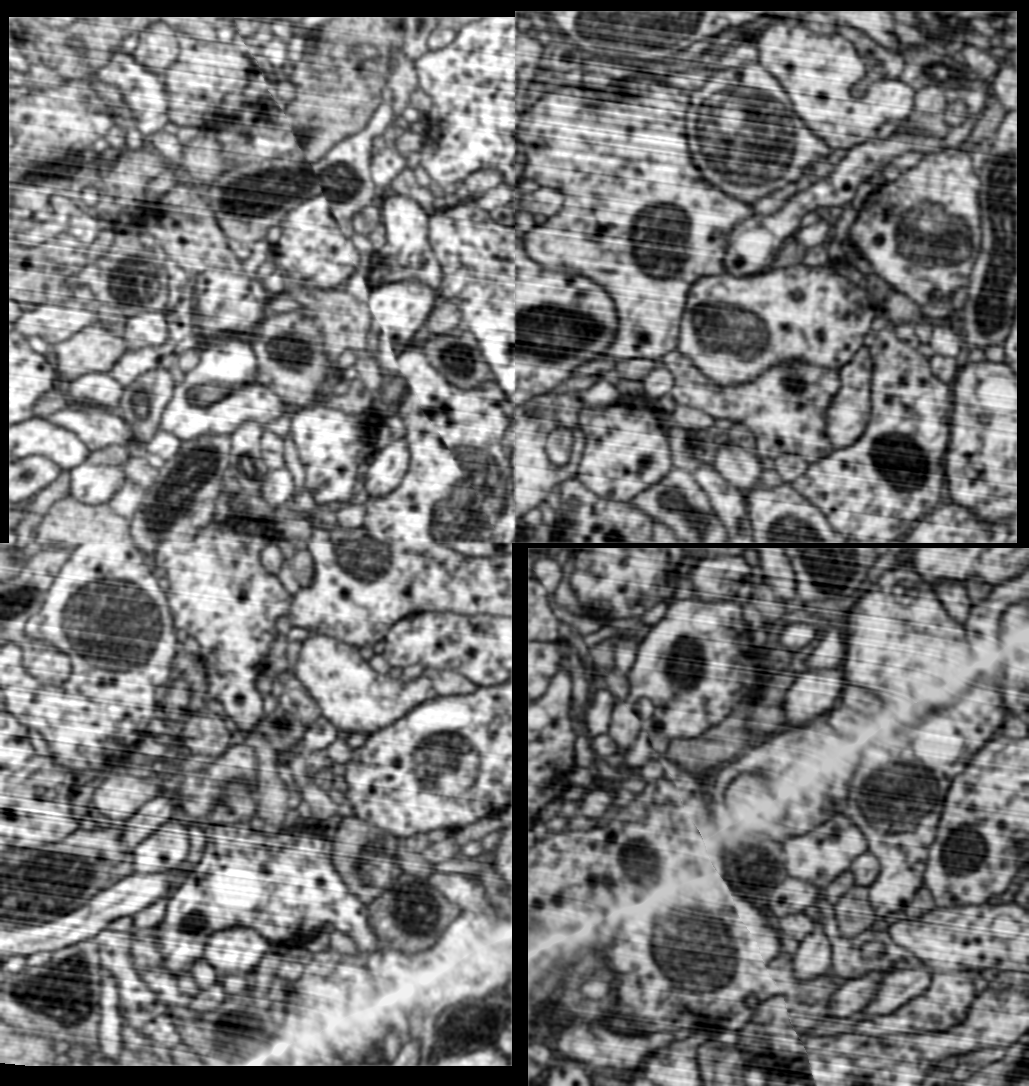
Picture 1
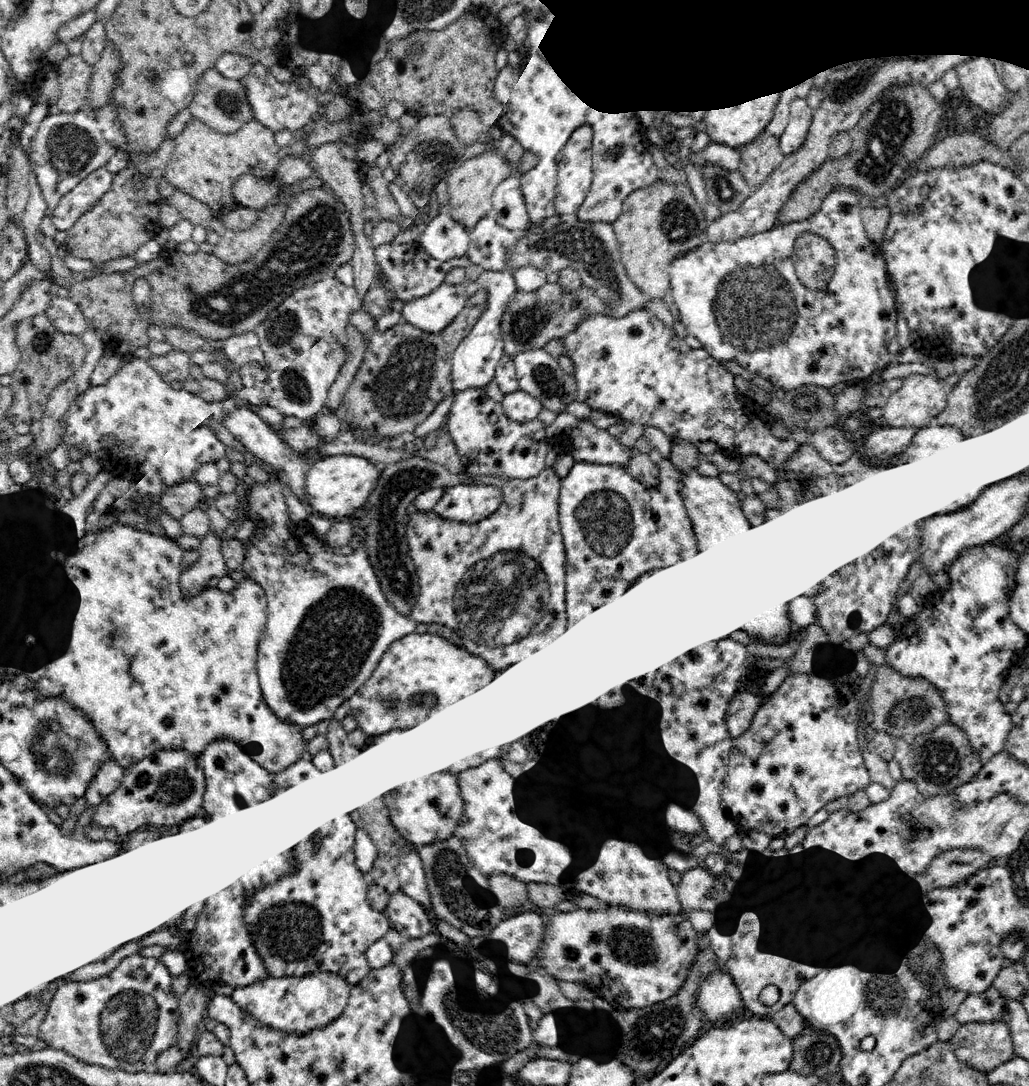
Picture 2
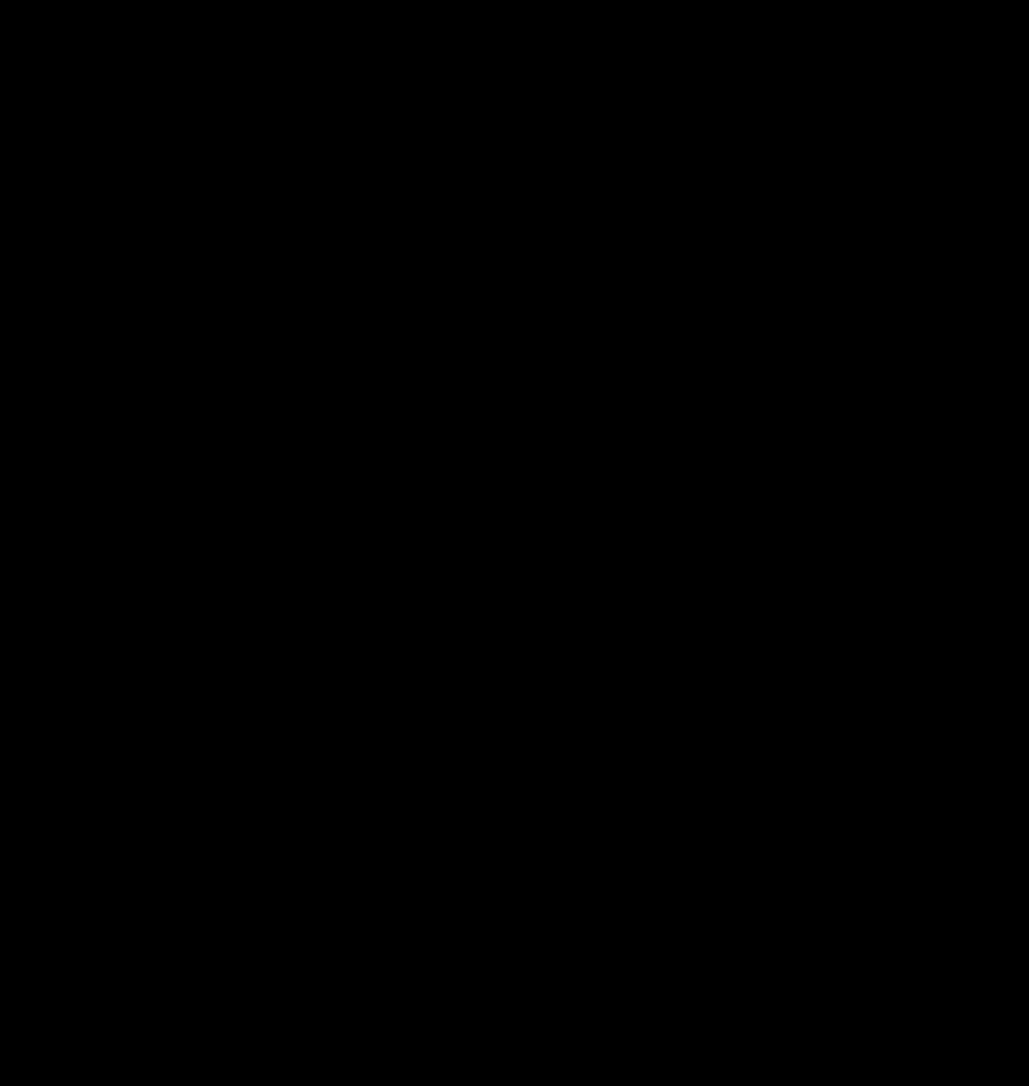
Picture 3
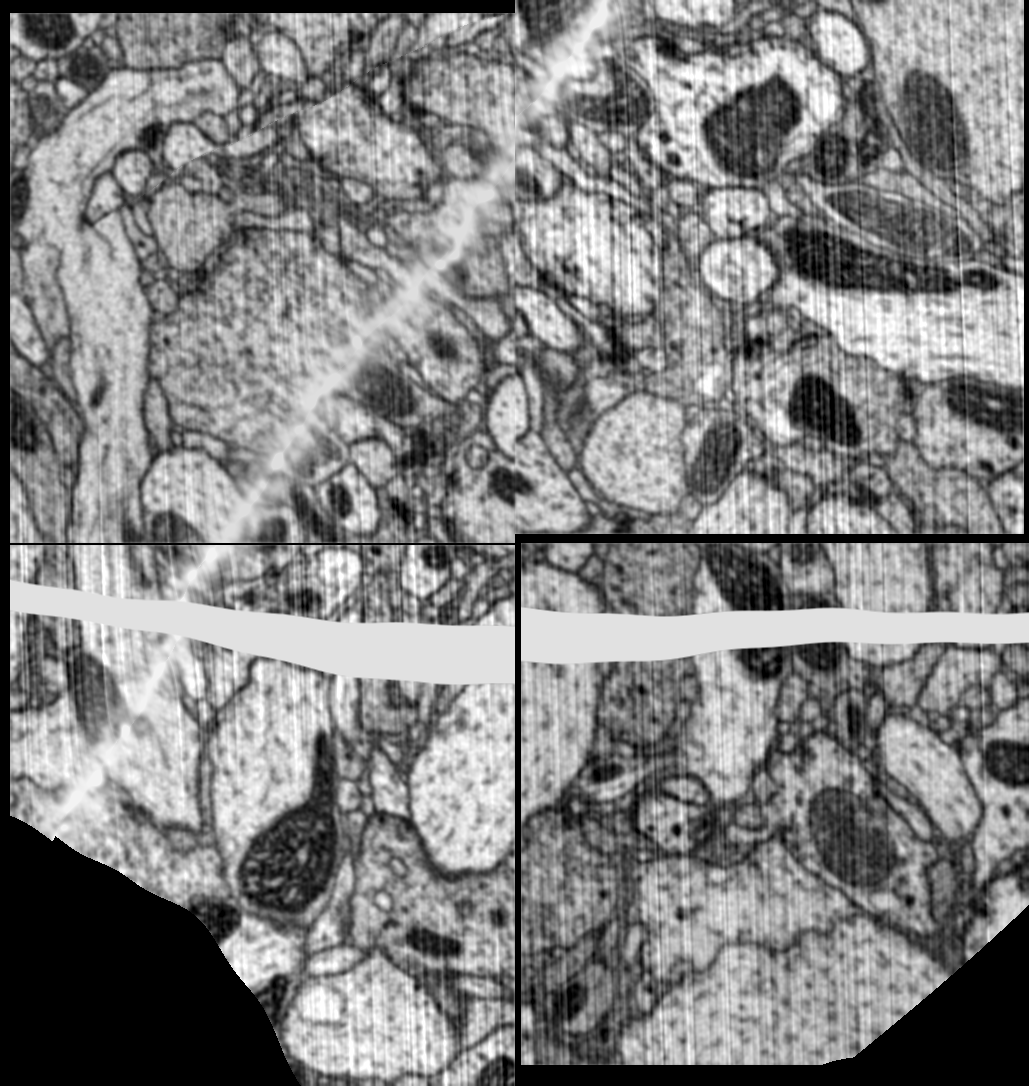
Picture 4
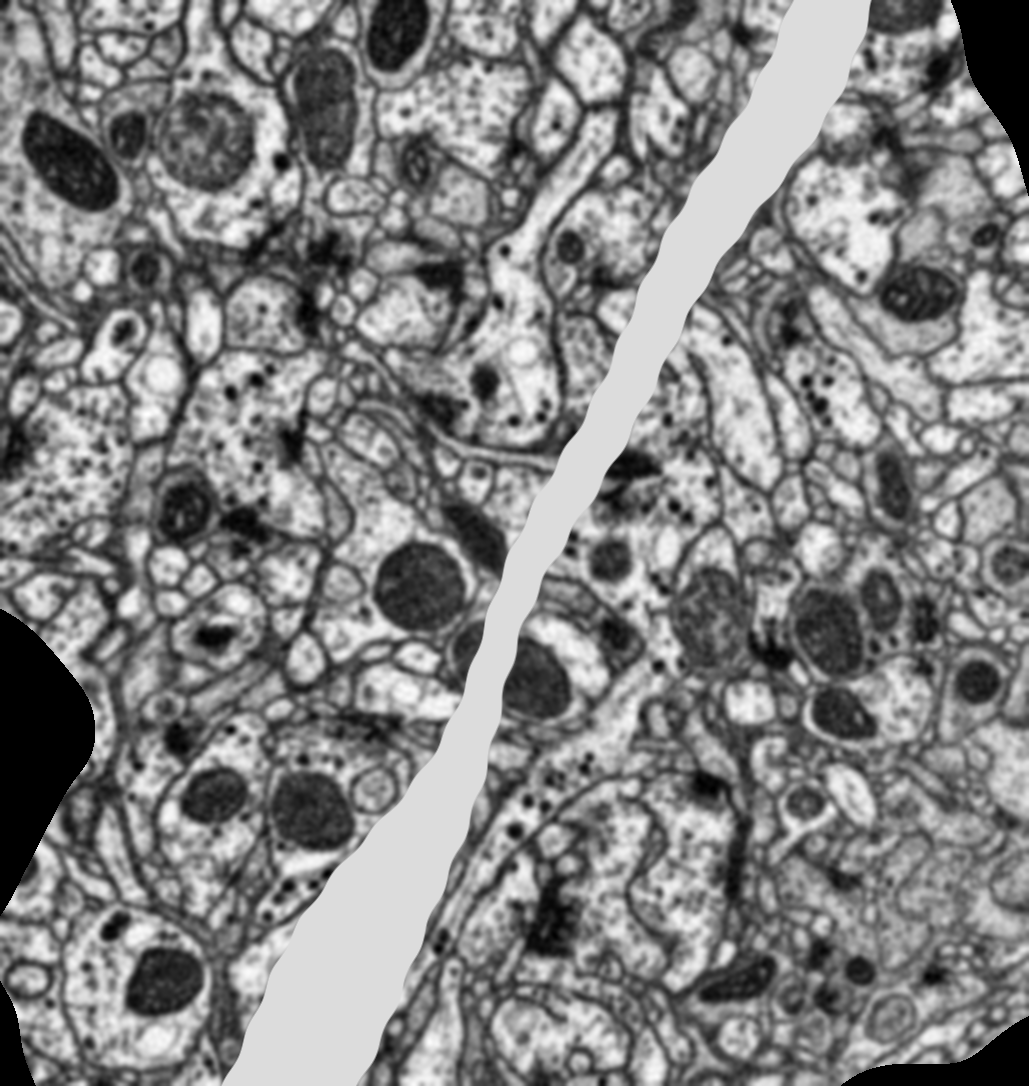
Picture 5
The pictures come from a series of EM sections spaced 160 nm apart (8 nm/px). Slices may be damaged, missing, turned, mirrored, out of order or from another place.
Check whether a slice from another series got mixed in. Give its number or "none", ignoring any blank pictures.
4

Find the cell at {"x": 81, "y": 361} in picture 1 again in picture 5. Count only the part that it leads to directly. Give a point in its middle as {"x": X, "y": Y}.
{"x": 985, "y": 509}

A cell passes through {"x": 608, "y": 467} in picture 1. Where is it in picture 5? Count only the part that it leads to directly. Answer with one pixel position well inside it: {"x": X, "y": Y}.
{"x": 417, "y": 656}

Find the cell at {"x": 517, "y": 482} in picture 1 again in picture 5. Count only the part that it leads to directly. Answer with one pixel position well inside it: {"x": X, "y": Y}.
{"x": 543, "y": 670}

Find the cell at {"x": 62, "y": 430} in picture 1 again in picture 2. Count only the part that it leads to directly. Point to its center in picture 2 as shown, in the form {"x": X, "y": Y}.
{"x": 575, "y": 178}

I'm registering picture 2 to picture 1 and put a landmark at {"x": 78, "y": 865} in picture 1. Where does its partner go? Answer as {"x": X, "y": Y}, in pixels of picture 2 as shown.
{"x": 1000, "y": 375}

